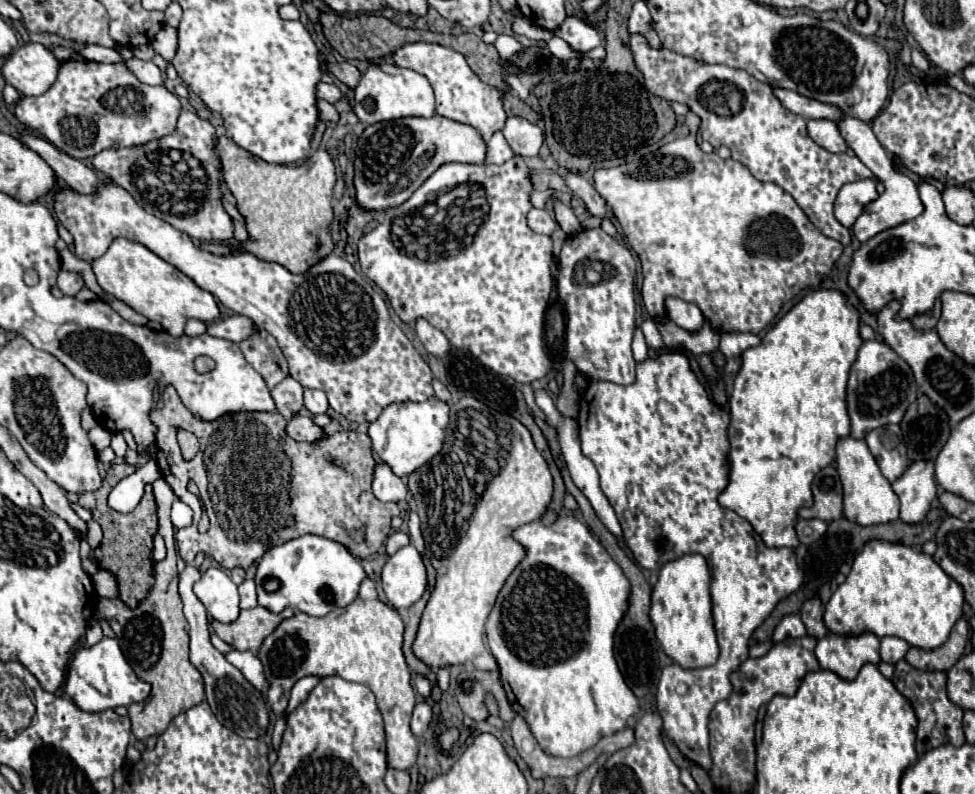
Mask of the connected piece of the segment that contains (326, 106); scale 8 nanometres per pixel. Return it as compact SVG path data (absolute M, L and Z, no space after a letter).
M318 99L317 102L319 119L326 121L337 122L339 120L339 113L334 105L328 103L326 100Z

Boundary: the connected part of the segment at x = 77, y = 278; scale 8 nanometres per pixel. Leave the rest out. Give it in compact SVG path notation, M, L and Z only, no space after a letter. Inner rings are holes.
M61 269L57 278L57 288L67 296L75 296L83 288L83 276L79 272L67 272Z

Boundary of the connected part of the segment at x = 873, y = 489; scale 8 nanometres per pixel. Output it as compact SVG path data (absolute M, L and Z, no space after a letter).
M851 436L839 438L839 442L837 442L837 472L839 472L841 484L843 484L843 498L845 498L843 500L843 514L845 514L847 520L859 522L861 526L871 526L871 524L885 524L885 522L891 522L891 520L899 518L899 498L891 490L889 480L881 474L881 470L875 462L873 454L869 452L865 440L855 440Z

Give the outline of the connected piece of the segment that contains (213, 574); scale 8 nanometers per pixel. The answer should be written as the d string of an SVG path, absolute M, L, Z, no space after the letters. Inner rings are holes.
M209 568L201 580L195 584L195 594L207 608L207 614L219 622L233 622L239 616L239 594L237 586L231 582L231 578L221 568Z

